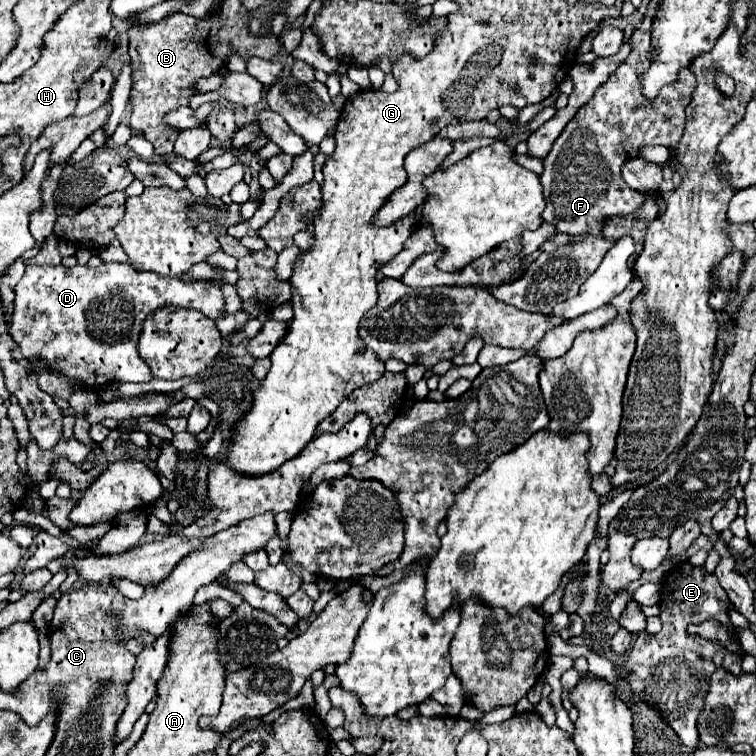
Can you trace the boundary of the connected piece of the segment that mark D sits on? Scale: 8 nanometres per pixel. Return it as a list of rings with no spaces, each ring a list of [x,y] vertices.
[[[102,263],[96,269],[88,265],[76,265],[66,269],[64,265],[56,267],[36,267],[28,265],[24,277],[16,285],[16,301],[14,301],[14,317],[8,331],[12,339],[20,345],[24,357],[34,363],[34,357],[40,365],[60,371],[70,379],[80,379],[86,387],[102,387],[110,381],[150,381],[152,375],[148,365],[138,355],[138,335],[144,319],[166,305],[192,307],[204,313],[210,319],[224,315],[224,299],[218,281],[182,281],[160,277],[150,271],[136,271],[130,263]]]

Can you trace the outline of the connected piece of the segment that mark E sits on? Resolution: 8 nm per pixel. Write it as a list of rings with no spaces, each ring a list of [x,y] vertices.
[[[688,561],[676,565],[662,583],[662,631],[654,635],[646,631],[638,633],[632,651],[626,653],[624,663],[620,665],[624,679],[630,683],[630,689],[640,693],[642,699],[670,723],[670,727],[688,747],[698,747],[700,743],[696,719],[704,705],[704,697],[708,693],[708,679],[714,669],[724,667],[732,675],[742,673],[742,661],[738,655],[732,655],[718,643],[710,643],[690,631],[690,627],[700,625],[708,619],[716,619],[734,629],[728,619],[728,605],[730,601],[724,589],[720,587],[716,575],[706,573],[704,567],[692,567]]]

